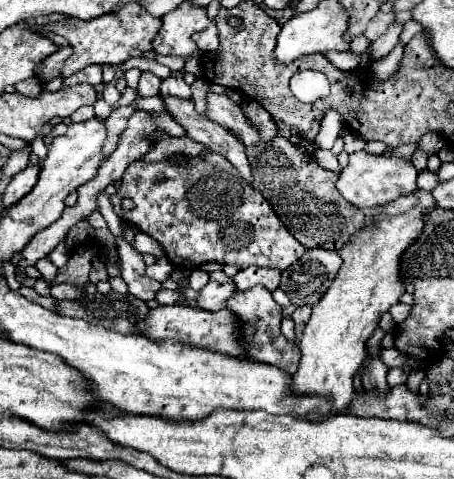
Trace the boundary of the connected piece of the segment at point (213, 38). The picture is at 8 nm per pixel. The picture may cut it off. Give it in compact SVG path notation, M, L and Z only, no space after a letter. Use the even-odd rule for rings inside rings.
M210 23L208 29L204 29L204 31L200 31L200 33L194 33L192 39L194 39L194 43L198 45L198 49L202 49L202 51L216 51L218 45L220 45L216 23Z

